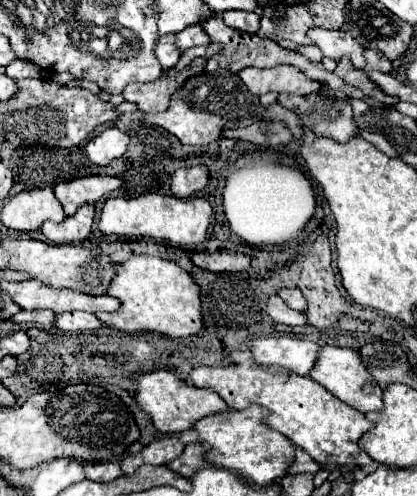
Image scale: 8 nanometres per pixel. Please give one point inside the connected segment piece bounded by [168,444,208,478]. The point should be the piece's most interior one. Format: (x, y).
(192, 459)

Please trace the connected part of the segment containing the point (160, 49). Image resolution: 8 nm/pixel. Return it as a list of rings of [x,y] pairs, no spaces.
[[[172,34],[160,36],[160,40],[156,42],[156,48],[154,48],[154,54],[164,70],[174,68],[180,58],[180,50],[176,50],[176,46],[174,46],[174,36]]]

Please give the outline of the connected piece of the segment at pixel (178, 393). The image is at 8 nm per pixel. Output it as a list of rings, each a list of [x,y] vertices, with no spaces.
[[[154,370],[154,372],[142,374],[138,378],[138,388],[136,388],[134,398],[140,410],[152,420],[154,428],[162,434],[184,432],[192,426],[192,422],[196,422],[196,418],[228,410],[228,406],[220,400],[220,396],[214,390],[202,390],[202,388],[188,386],[184,380],[176,378],[168,370]]]

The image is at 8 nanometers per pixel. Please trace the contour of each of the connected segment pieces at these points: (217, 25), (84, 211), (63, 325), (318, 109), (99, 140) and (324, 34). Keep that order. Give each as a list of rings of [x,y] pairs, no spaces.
[[[212,16],[212,18],[208,18],[208,20],[200,20],[200,26],[206,30],[206,34],[212,38],[212,42],[222,44],[222,50],[224,50],[224,52],[218,52],[216,56],[208,58],[206,72],[214,72],[214,70],[218,70],[218,68],[226,68],[226,70],[230,70],[230,72],[240,72],[242,68],[248,68],[248,66],[270,68],[270,66],[278,66],[278,64],[290,64],[290,66],[296,66],[298,70],[302,70],[308,78],[318,80],[318,82],[326,84],[326,86],[332,88],[332,90],[340,90],[340,92],[344,92],[344,94],[350,96],[350,98],[360,98],[360,90],[356,90],[356,88],[348,86],[344,80],[336,78],[334,72],[326,72],[320,62],[318,62],[318,64],[312,64],[312,62],[306,60],[302,54],[298,54],[298,52],[294,52],[294,50],[286,50],[286,48],[278,46],[278,44],[272,42],[272,40],[262,40],[262,38],[258,38],[256,34],[252,36],[252,34],[240,32],[240,30],[236,30],[236,28],[230,28],[230,26],[226,26],[226,22],[224,22],[220,16]]]
[[[84,204],[78,208],[74,216],[64,218],[60,224],[44,222],[42,234],[52,244],[70,244],[70,242],[82,242],[88,238],[90,228],[94,222],[94,208],[90,204]]]
[[[62,312],[56,314],[54,326],[62,332],[80,332],[80,330],[94,330],[100,328],[100,320],[90,312]]]
[[[280,94],[278,102],[284,108],[296,112],[300,116],[300,124],[318,136],[328,136],[336,142],[348,142],[348,138],[356,136],[358,128],[352,120],[352,108],[342,100],[338,104],[334,98],[322,94]]]
[[[106,128],[102,134],[92,138],[86,144],[86,154],[92,164],[106,166],[112,160],[120,158],[126,152],[128,146],[128,136],[120,132],[118,128]]]
[[[312,28],[308,32],[308,38],[322,50],[324,56],[328,56],[332,60],[340,60],[340,58],[348,56],[354,68],[358,68],[358,70],[364,68],[364,56],[362,56],[364,48],[348,32]]]

